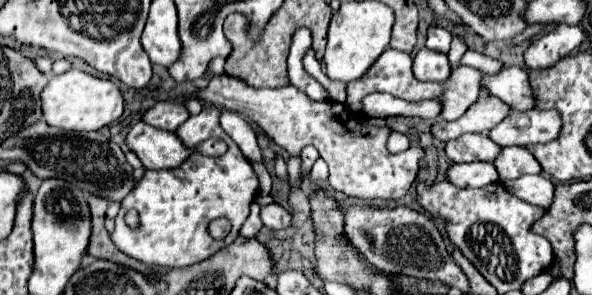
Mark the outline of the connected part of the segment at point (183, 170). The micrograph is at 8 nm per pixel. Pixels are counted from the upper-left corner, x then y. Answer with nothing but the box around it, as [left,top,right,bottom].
[111,106,259,268]

